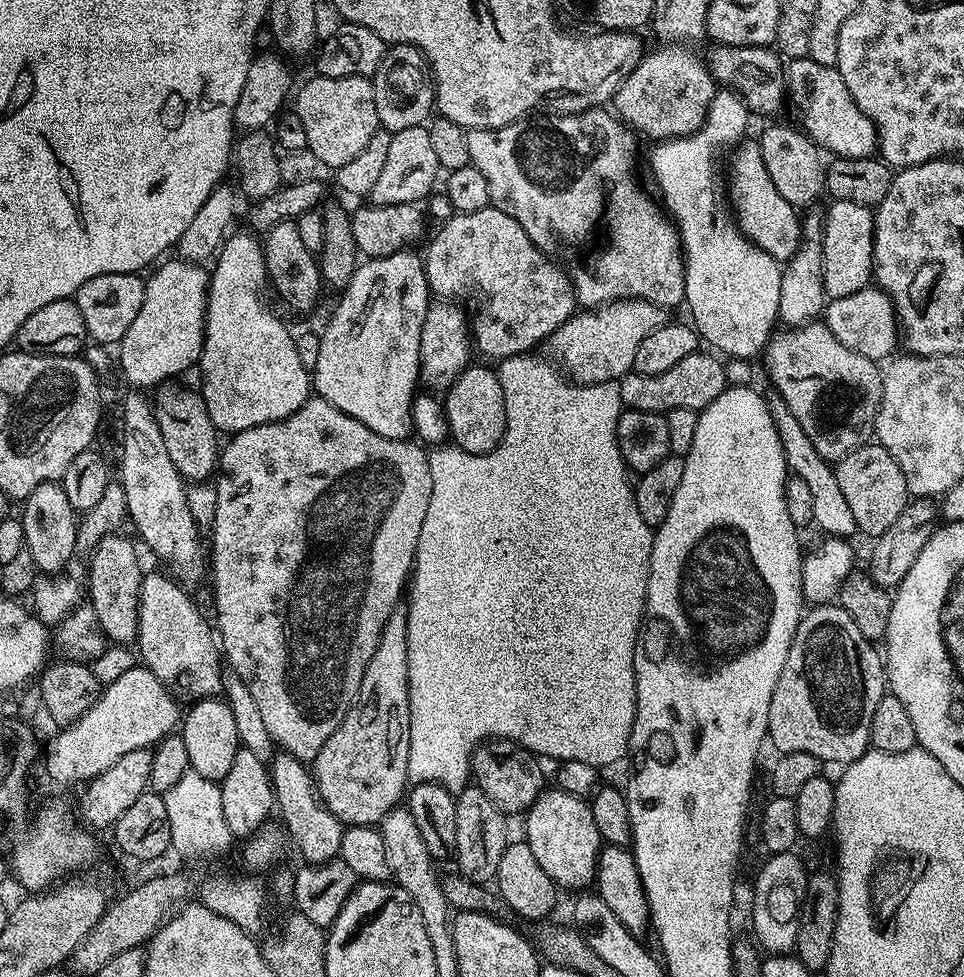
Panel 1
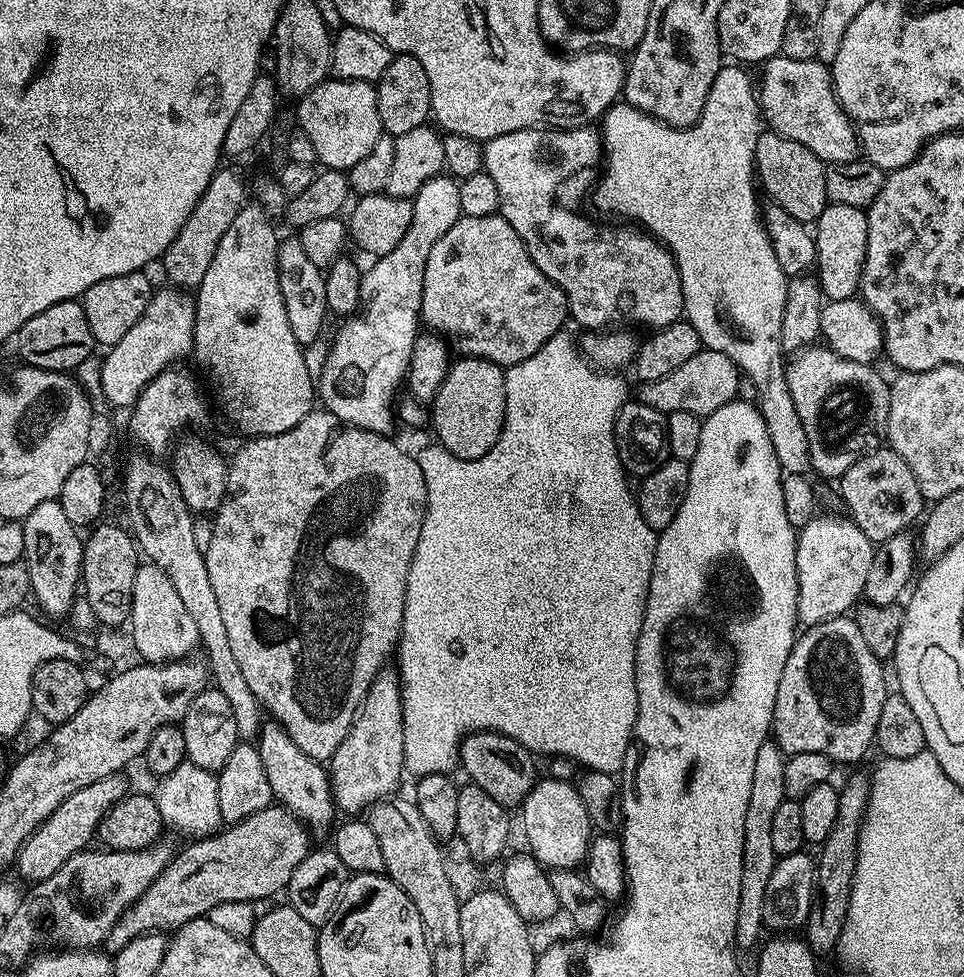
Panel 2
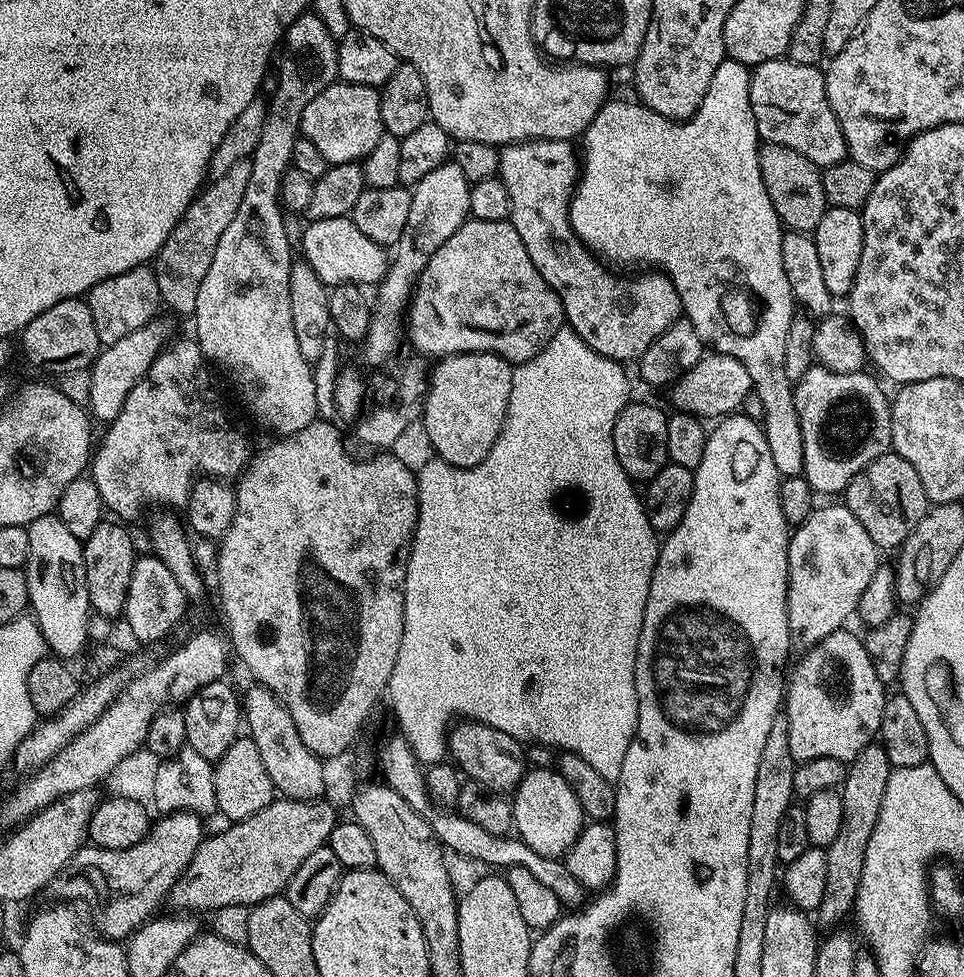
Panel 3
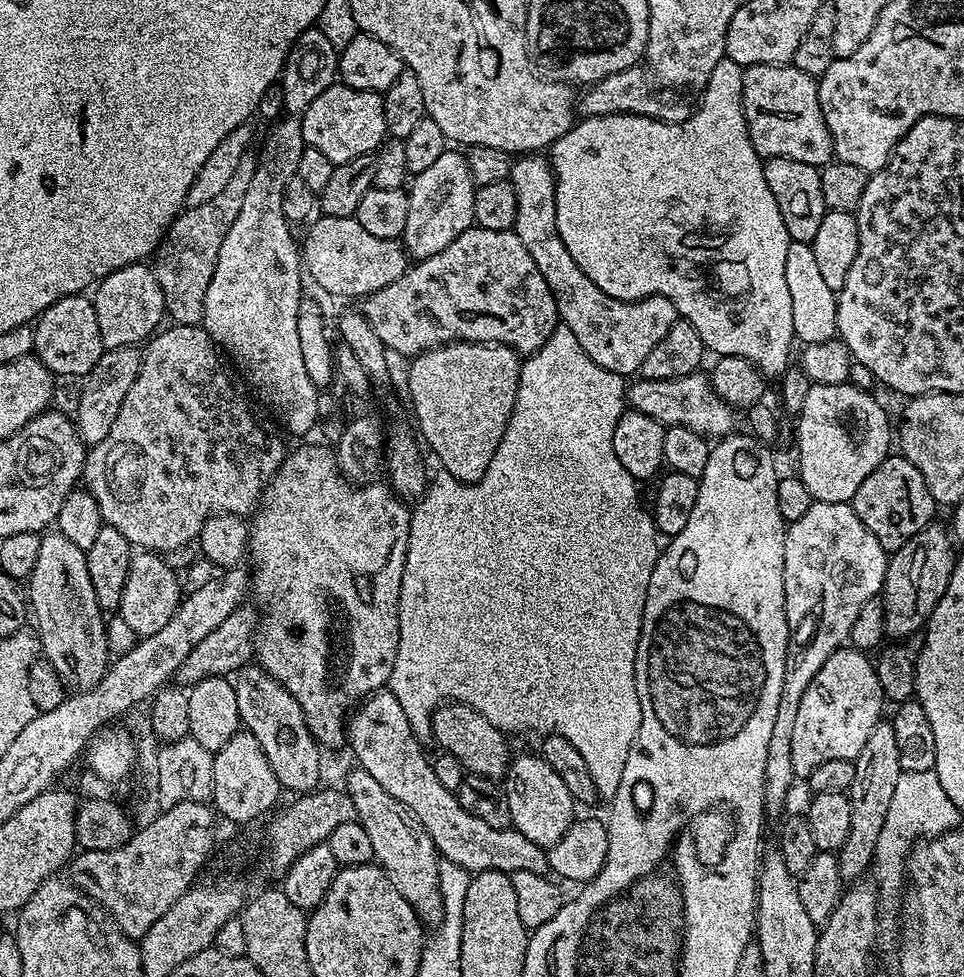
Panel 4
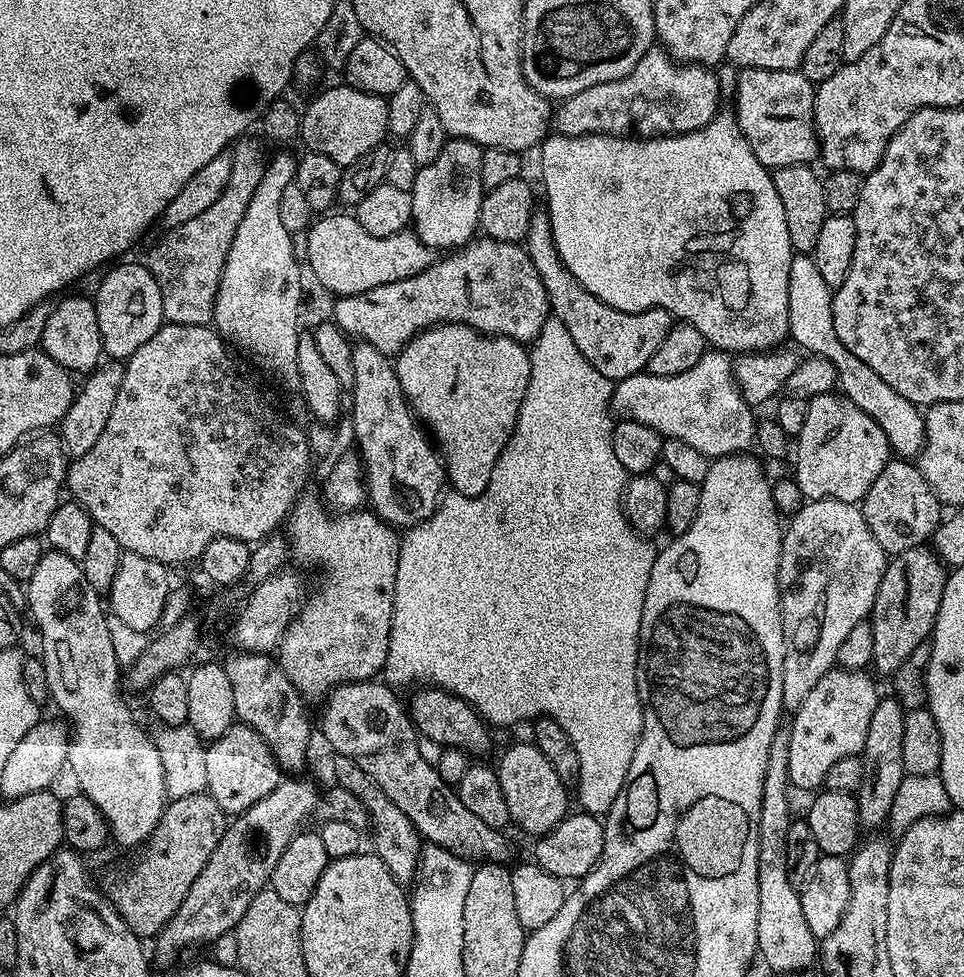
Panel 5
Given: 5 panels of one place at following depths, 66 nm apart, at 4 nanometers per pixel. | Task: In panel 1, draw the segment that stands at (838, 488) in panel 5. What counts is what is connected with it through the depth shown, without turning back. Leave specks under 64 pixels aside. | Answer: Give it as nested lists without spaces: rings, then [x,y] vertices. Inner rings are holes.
[[[823,322],[804,324],[800,328],[780,330],[768,341],[768,347],[762,353],[762,361],[768,367],[768,376],[772,379],[775,391],[790,406],[790,414],[802,422],[802,430],[814,442],[814,450],[822,458],[835,462],[846,458],[861,444],[871,441],[876,430],[876,411],[882,402],[884,378],[879,363],[865,356],[859,356],[850,346],[842,346],[838,338]]]

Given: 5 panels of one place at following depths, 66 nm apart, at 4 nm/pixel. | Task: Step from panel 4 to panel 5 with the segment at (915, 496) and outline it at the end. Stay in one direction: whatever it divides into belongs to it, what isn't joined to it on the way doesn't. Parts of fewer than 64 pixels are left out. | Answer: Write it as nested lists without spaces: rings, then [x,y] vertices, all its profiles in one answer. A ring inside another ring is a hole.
[[[904,458],[889,459],[882,474],[874,478],[874,486],[866,490],[859,510],[866,518],[866,526],[870,526],[870,534],[878,538],[878,546],[882,546],[886,554],[927,545],[936,533],[936,527],[942,522],[940,500],[934,490],[930,490],[919,467]]]

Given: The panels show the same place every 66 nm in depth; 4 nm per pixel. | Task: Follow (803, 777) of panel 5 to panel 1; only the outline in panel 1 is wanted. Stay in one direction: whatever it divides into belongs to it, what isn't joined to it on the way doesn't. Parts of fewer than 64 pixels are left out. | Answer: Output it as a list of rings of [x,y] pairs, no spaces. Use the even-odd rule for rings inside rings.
[[[839,603],[818,604],[801,615],[770,702],[767,739],[770,744],[772,740],[777,753],[801,752],[821,762],[829,760],[832,764],[847,766],[869,751],[870,722],[874,722],[874,709],[886,695],[886,664],[876,648],[877,645],[854,626],[854,618],[850,618]]]

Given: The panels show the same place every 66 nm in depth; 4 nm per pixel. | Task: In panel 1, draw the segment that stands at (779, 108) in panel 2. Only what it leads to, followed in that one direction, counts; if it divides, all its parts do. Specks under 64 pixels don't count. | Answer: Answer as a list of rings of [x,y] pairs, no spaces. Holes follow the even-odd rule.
[[[807,58],[788,60],[786,64],[786,92],[790,104],[796,107],[800,115],[799,123],[815,144],[819,144],[825,153],[832,152],[833,157],[846,159],[866,159],[877,151],[876,127],[874,122],[854,102],[842,74],[830,66],[818,66],[818,62]]]

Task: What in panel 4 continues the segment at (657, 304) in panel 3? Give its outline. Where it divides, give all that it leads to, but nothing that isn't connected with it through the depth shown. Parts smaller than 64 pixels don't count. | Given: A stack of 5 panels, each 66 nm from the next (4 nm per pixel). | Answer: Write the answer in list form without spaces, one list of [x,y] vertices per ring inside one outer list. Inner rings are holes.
[[[524,154],[512,165],[510,177],[514,194],[518,198],[518,214],[514,231],[522,238],[522,246],[530,253],[530,258],[542,270],[546,286],[554,294],[559,323],[564,324],[578,338],[578,346],[602,370],[610,370],[625,378],[637,375],[646,362],[650,350],[658,346],[658,341],[674,326],[678,319],[674,302],[661,296],[647,296],[645,300],[619,300],[610,298],[570,258],[566,242],[558,234],[556,225],[556,177],[552,174],[551,163],[540,154]]]

